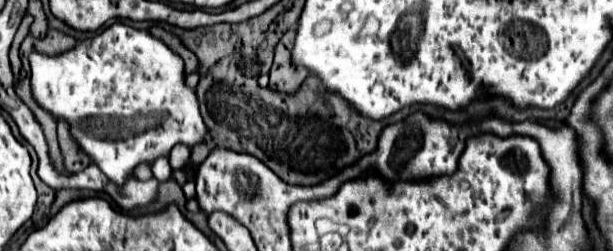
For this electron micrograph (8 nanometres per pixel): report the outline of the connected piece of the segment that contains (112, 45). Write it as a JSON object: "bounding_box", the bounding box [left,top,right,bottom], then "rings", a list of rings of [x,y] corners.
{"bounding_box":[29,22,207,186],"rings":[[[115,22],[95,38],[87,38],[67,52],[49,56],[33,50],[29,54],[29,64],[31,92],[35,102],[55,120],[65,120],[69,124],[71,138],[117,186],[123,186],[129,178],[133,178],[139,164],[153,164],[157,158],[169,156],[175,144],[193,148],[201,144],[203,136],[207,134],[207,124],[203,124],[195,88],[185,84],[187,74],[183,58],[173,52],[163,40],[145,30]]]}

